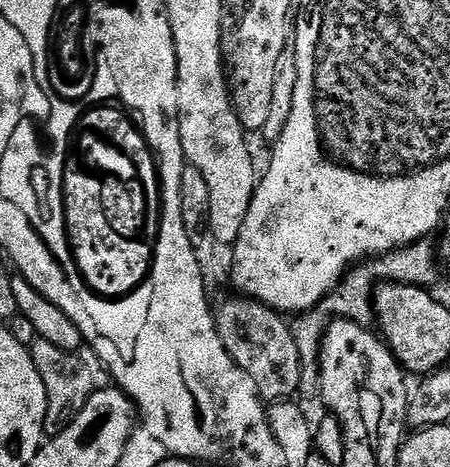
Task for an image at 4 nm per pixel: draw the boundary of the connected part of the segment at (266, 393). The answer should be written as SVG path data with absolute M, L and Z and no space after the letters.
M244 296L232 297L215 310L217 331L231 360L235 360L235 364L247 372L257 394L266 403L292 399L293 393L301 386L303 371L290 323L270 306L260 305Z

